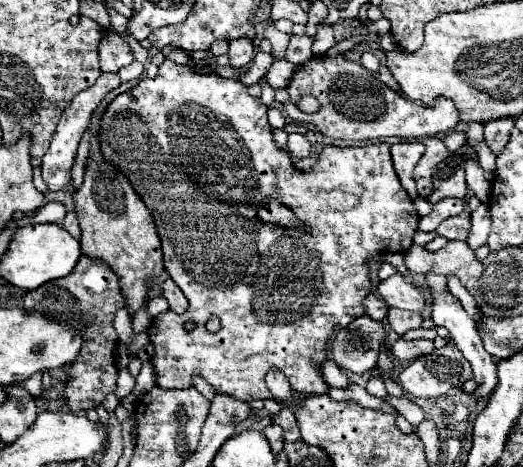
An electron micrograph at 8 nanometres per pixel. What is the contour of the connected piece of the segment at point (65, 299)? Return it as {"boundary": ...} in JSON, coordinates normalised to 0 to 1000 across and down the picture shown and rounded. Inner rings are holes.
{"boundary":[[[164,546],[153,550],[141,580],[119,597],[84,606],[73,619],[61,619],[46,632],[46,662],[69,666],[96,687],[130,696],[157,713],[157,747],[145,760],[145,773],[130,790],[130,812],[122,829],[122,854],[138,884],[187,872],[207,842],[222,833],[222,739],[226,717],[218,709],[218,675],[237,657],[237,636],[226,615],[226,593],[199,559],[180,559]]]}

